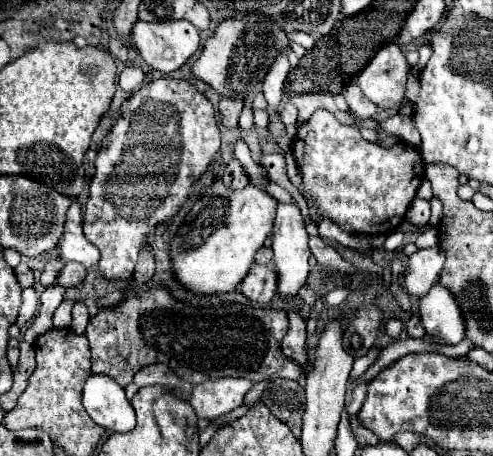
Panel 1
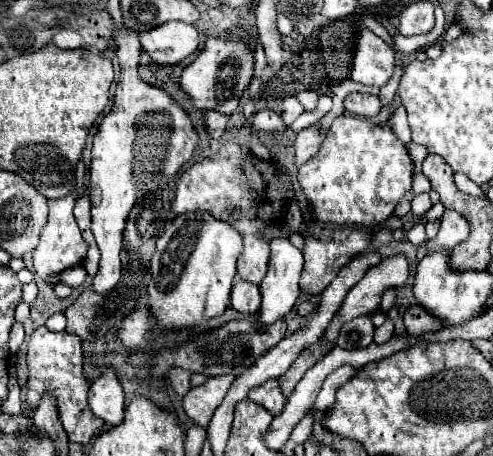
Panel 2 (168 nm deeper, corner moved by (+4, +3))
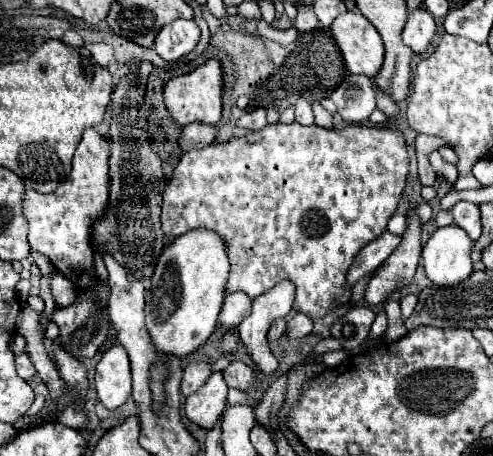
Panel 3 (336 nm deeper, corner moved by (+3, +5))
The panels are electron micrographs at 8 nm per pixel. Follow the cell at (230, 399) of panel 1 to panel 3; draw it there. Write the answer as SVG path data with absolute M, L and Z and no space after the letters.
M215 372L195 394L187 396L185 414L193 424L211 430L217 418L223 414L225 406L227 406L227 384L223 380L223 374Z

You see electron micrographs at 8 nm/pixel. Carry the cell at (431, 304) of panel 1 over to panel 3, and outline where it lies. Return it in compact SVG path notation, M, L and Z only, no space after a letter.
M455 224L435 230L433 236L427 240L427 244L423 246L423 252L421 252L427 278L435 286L455 286L459 282L467 280L471 276L471 272L473 272L473 264L471 264L471 258L469 258L471 246L473 246L473 242Z

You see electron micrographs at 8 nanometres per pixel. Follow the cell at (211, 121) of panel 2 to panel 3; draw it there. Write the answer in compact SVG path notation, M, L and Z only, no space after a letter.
M193 122L189 126L183 128L181 138L179 138L179 146L183 152L193 150L193 148L203 148L209 146L215 140L215 132L217 126L215 124L203 124L203 122Z

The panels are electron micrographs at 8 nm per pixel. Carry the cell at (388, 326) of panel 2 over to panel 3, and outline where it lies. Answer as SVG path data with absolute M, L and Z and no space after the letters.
M409 294L409 296L405 296L401 300L401 322L405 322L413 314L415 304L417 304L417 296L415 294Z

